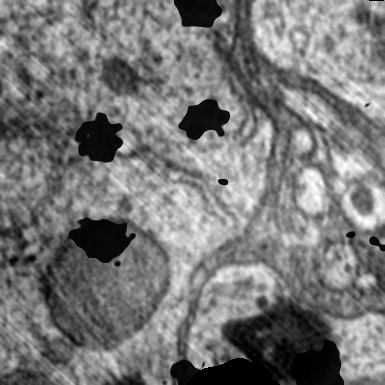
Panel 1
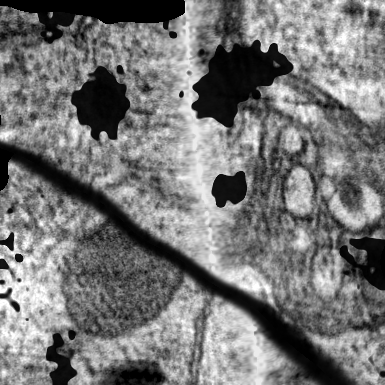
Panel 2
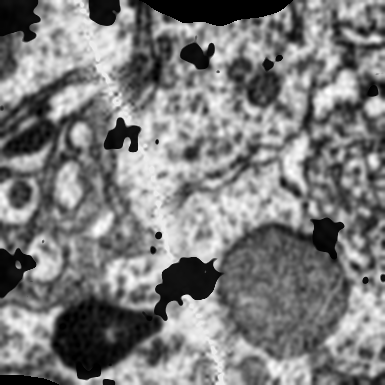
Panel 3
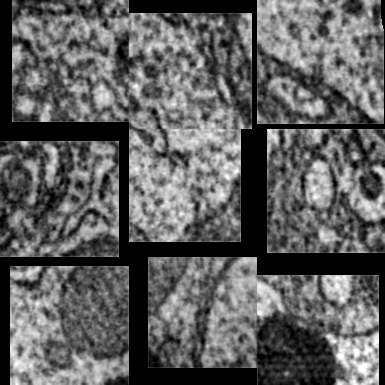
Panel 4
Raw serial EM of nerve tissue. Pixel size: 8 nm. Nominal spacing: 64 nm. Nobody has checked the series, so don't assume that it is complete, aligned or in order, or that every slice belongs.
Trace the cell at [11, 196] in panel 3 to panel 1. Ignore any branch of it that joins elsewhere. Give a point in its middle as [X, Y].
[366, 205]

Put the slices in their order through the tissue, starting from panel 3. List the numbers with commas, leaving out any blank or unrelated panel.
3, 1, 2, 4

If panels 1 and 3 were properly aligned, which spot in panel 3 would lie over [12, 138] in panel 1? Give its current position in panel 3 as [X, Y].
[374, 146]

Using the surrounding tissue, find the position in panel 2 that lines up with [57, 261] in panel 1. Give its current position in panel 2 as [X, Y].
[73, 252]

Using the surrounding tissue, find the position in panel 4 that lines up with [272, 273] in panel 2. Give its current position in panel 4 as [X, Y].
[279, 286]

